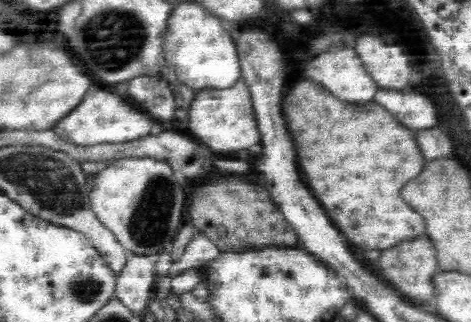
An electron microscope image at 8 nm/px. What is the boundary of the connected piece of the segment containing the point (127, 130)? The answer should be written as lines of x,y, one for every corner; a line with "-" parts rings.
95,83
95,85
91,85
91,89
87,89
87,97
83,99
83,103
77,105
77,109
70,111
63,121
57,121
52,130
61,139
69,141
69,143
88,146
133,141
139,139
139,137
149,135
151,127
153,127
153,121
147,115
135,111
117,93
105,91
103,87
99,87

